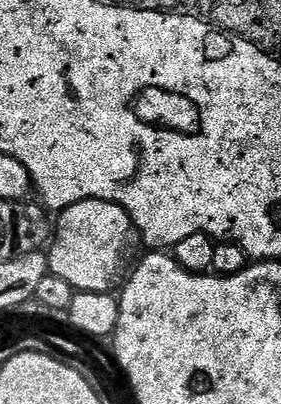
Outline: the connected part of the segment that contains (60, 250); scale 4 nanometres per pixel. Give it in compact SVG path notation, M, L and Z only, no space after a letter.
M91 198L59 211L57 218L60 219L57 222L55 219L54 237L46 254L51 274L62 276L62 280L67 280L77 291L115 291L129 269L128 257L132 254L132 245L138 242L132 217L116 202Z

